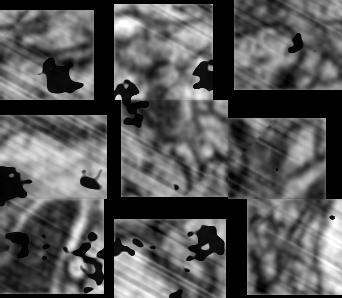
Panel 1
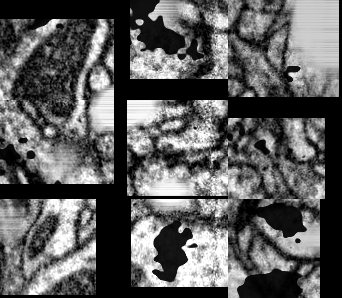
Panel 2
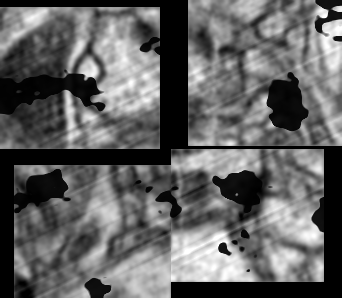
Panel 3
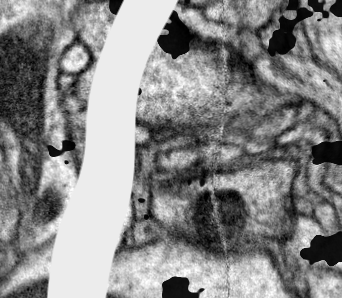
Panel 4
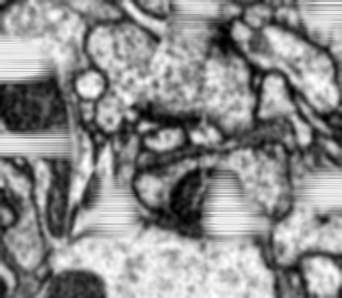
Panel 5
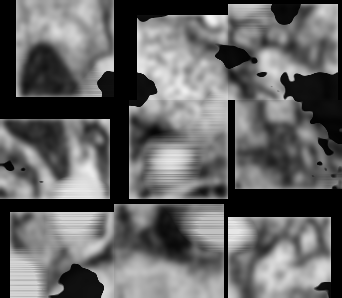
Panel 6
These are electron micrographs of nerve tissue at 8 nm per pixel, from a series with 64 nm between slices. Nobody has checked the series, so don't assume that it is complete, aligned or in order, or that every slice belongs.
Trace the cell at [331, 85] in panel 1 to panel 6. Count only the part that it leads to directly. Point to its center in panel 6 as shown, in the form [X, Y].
[278, 274]

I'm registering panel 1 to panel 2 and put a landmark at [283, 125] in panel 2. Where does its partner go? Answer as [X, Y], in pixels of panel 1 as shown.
[331, 290]

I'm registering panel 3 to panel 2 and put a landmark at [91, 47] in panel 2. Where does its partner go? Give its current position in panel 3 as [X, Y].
[79, 35]

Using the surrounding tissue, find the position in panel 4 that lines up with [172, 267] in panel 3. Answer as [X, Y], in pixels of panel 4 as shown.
[220, 292]

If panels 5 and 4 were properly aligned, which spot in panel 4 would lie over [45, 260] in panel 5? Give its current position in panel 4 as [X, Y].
[21, 234]

